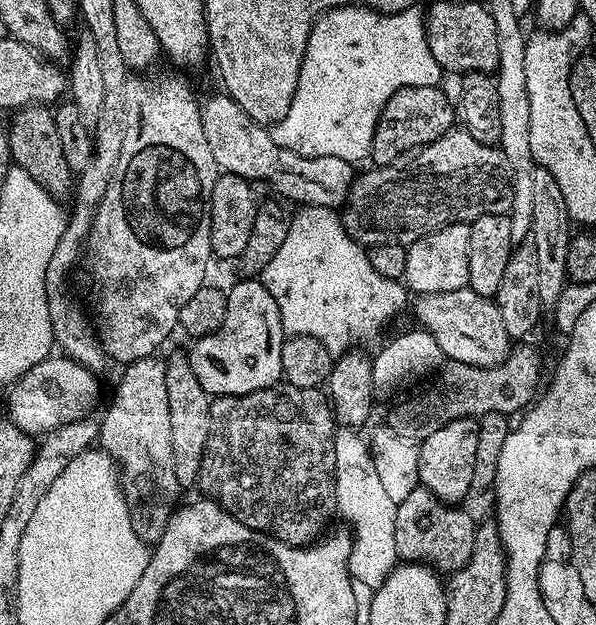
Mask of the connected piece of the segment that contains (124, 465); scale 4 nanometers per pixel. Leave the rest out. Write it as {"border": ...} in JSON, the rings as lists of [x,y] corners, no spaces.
{"border":[[[155,355],[126,364],[115,387],[115,396],[99,419],[98,446],[115,460],[131,524],[148,545],[158,543],[161,533],[165,533],[165,525],[176,510],[181,494],[177,472],[173,470],[169,393],[165,393],[166,368],[166,362]]]}

